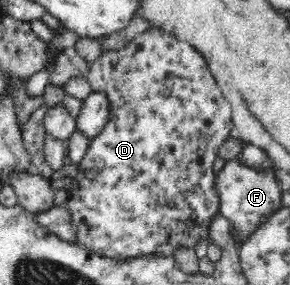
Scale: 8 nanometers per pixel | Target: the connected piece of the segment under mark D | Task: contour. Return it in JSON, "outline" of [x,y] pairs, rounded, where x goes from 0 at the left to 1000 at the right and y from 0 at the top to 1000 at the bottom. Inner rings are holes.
{"outline":[[[517,88],[500,109],[459,123],[438,151],[403,172],[352,175],[328,207],[307,214],[297,277],[321,323],[355,323],[369,337],[369,425],[355,460],[341,463],[300,512],[286,558],[269,572],[272,607],[234,632],[224,653],[231,698],[217,712],[245,758],[245,793],[266,856],[303,867],[317,884],[359,905],[441,912],[445,905],[597,905],[610,877],[631,870],[672,877],[683,853],[734,856],[731,789],[766,754],[759,744],[762,688],[752,667],[752,607],[741,607],[741,565],[755,551],[755,516],[803,460],[803,396],[797,361],[776,326],[755,312],[748,274],[734,267],[717,214],[659,147],[617,137],[597,109],[569,109],[545,88]]]}

